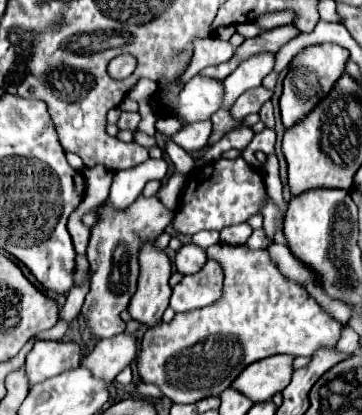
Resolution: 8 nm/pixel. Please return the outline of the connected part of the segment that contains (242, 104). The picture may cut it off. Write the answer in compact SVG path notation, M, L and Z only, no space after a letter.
M264 87L250 89L250 91L242 93L242 95L236 99L234 107L230 109L230 115L232 115L234 119L242 121L246 115L258 113L260 107L262 107L262 103L266 103L270 97L272 97L272 93L270 93L268 89L264 89Z

